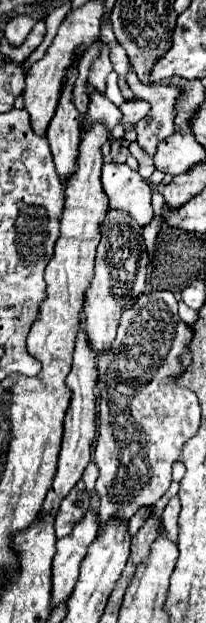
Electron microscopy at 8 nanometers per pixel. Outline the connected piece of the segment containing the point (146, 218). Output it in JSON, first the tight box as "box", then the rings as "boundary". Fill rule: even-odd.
{"box":[101,164,153,226],"boundary":[[[103,164],[101,174],[103,190],[109,198],[111,208],[123,208],[139,226],[145,226],[153,218],[151,208],[151,188],[139,176],[139,172],[131,170],[127,164]]]}

